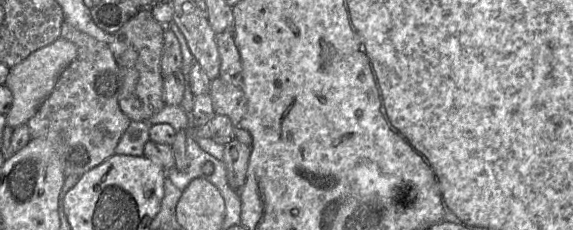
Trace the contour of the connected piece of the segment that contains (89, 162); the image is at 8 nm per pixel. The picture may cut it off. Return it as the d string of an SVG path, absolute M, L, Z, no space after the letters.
M65 20L61 26L60 37L76 45L77 56L62 72L52 92L29 119L27 125L31 139L46 138L52 144L61 148L63 171L66 178L70 175L82 176L113 156L115 148L131 120L119 106L119 93L123 77L109 45L79 31Z

